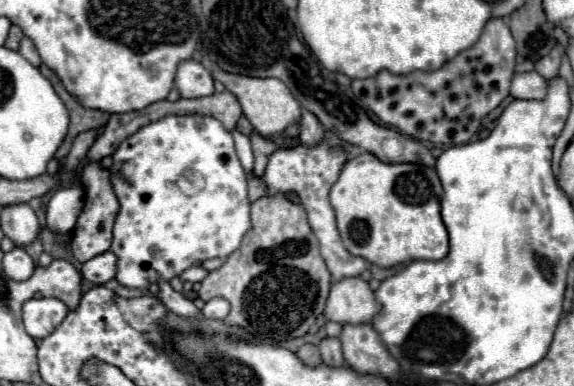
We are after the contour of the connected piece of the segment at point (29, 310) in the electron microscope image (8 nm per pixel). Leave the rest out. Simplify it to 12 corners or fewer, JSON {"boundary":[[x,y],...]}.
{"boundary":[[57,298],[24,302],[22,318],[32,338],[44,338],[64,320]]}

